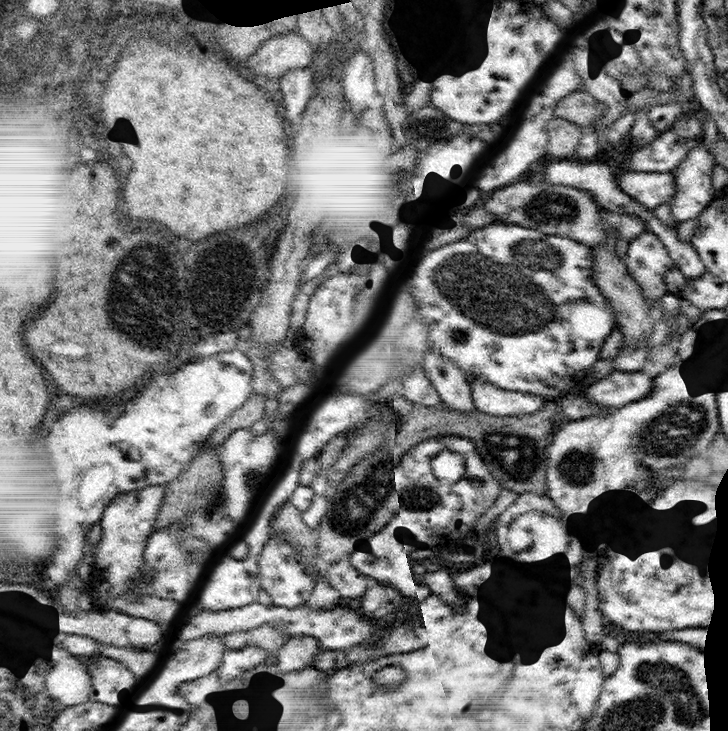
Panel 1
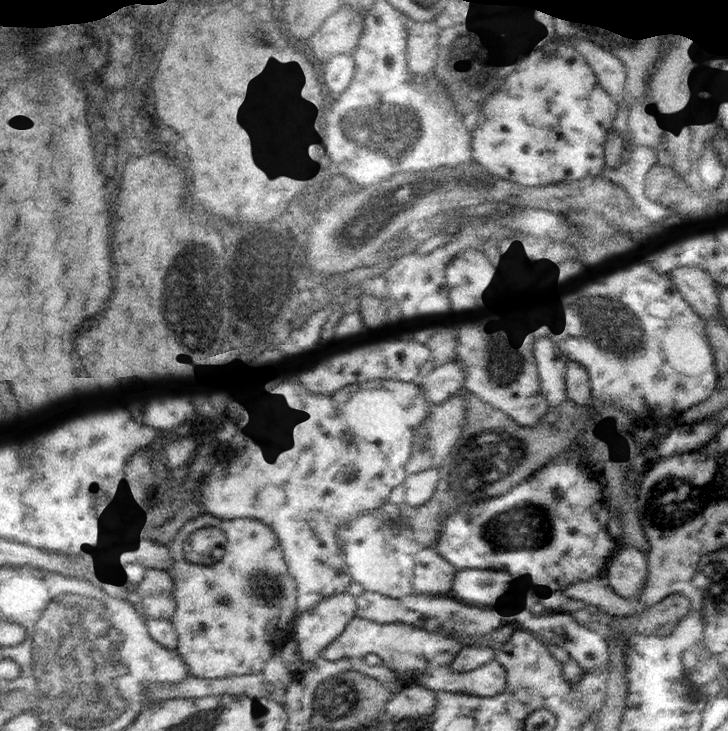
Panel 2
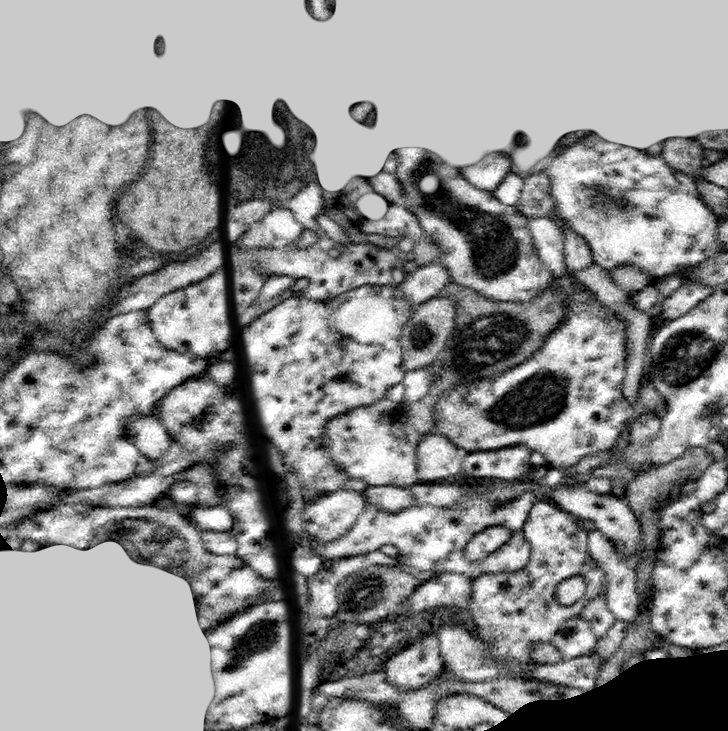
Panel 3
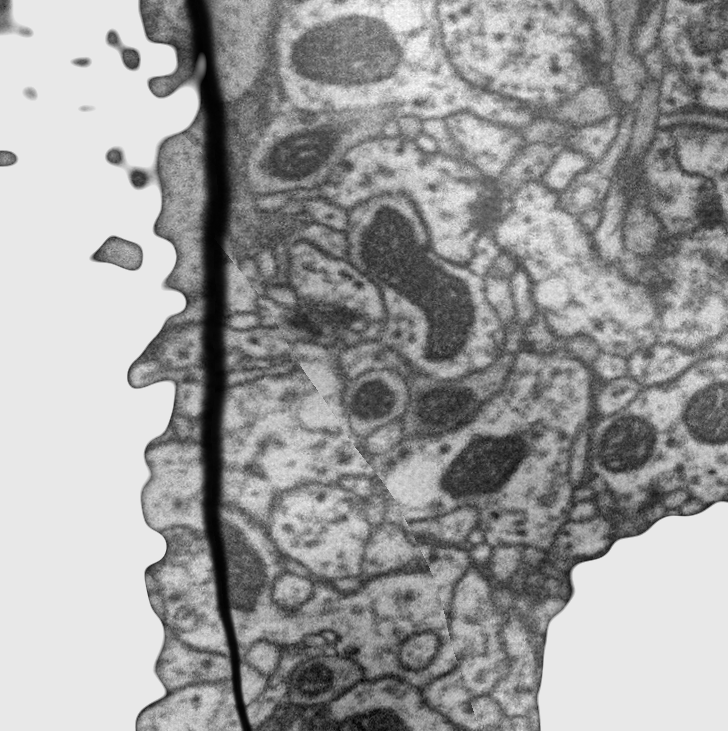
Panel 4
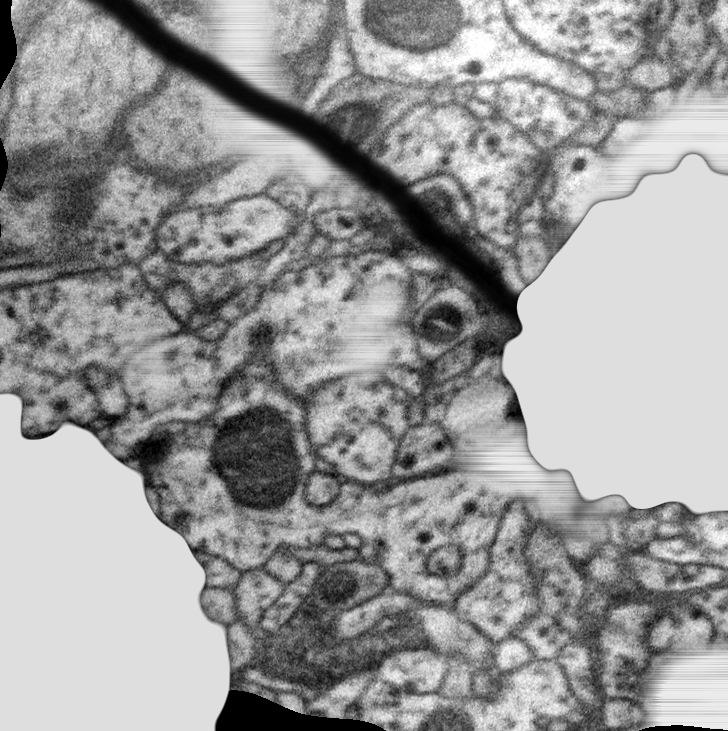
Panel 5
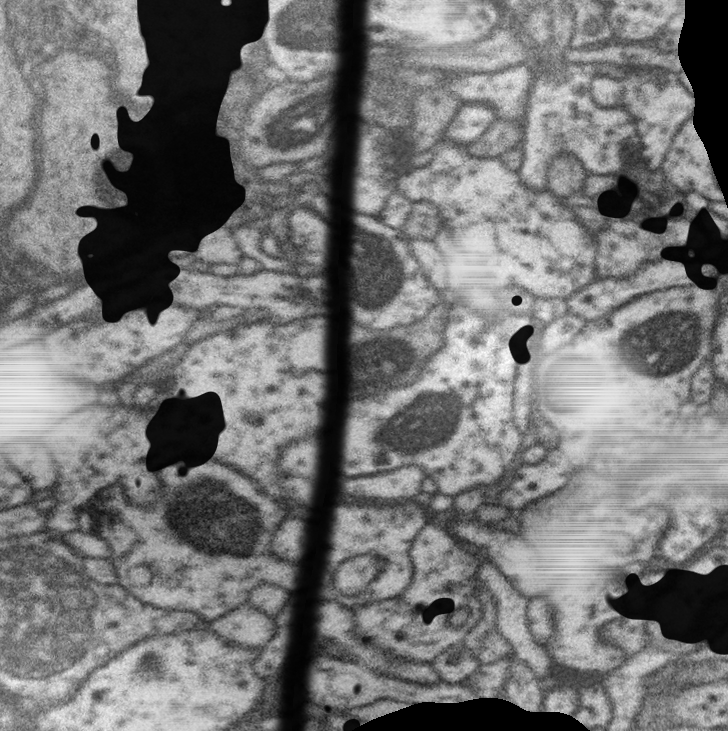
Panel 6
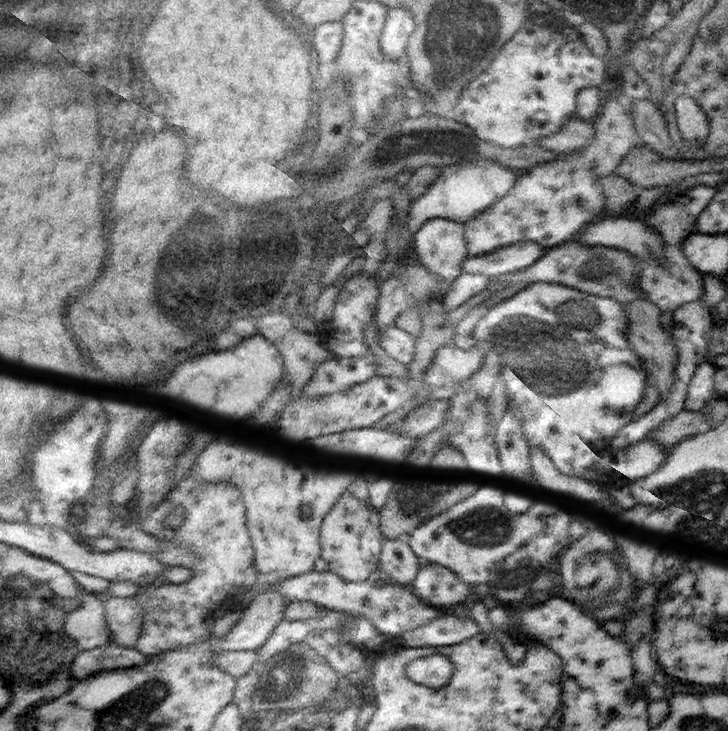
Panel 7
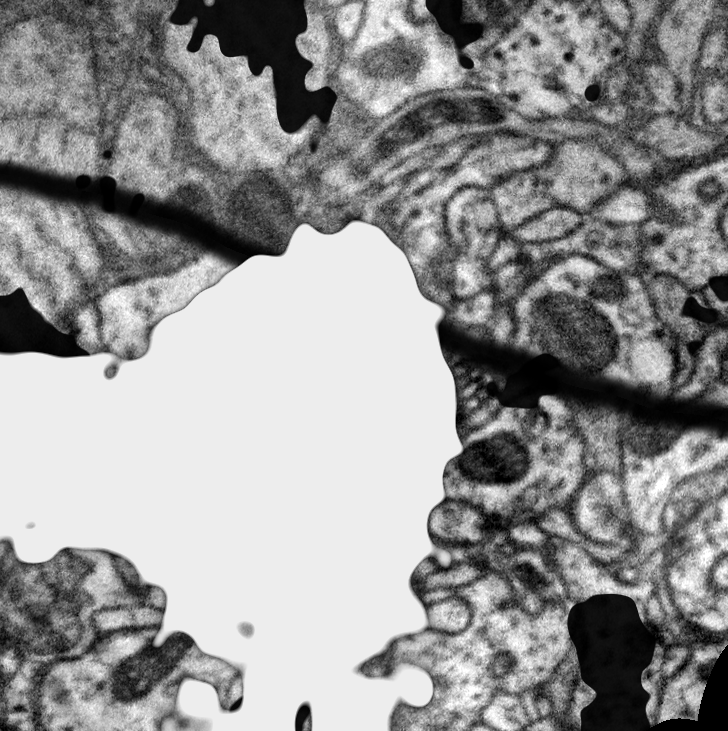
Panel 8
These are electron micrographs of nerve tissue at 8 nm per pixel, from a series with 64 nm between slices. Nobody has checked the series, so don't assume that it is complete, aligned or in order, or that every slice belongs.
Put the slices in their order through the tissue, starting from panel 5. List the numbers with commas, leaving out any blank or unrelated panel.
5, 4, 6, 3, 2, 8, 7, 1

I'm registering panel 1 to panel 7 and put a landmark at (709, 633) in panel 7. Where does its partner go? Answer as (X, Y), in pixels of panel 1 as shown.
(657, 587)

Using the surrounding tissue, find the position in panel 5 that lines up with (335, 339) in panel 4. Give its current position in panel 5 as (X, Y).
(416, 254)

